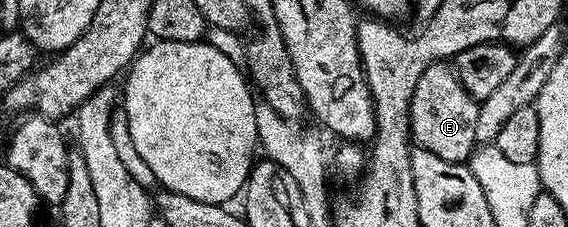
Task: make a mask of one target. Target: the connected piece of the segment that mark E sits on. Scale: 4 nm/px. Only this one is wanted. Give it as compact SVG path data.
M436 60L421 72L411 97L411 136L415 146L441 156L441 160L466 163L477 149L477 112L479 102L461 84L446 61Z

